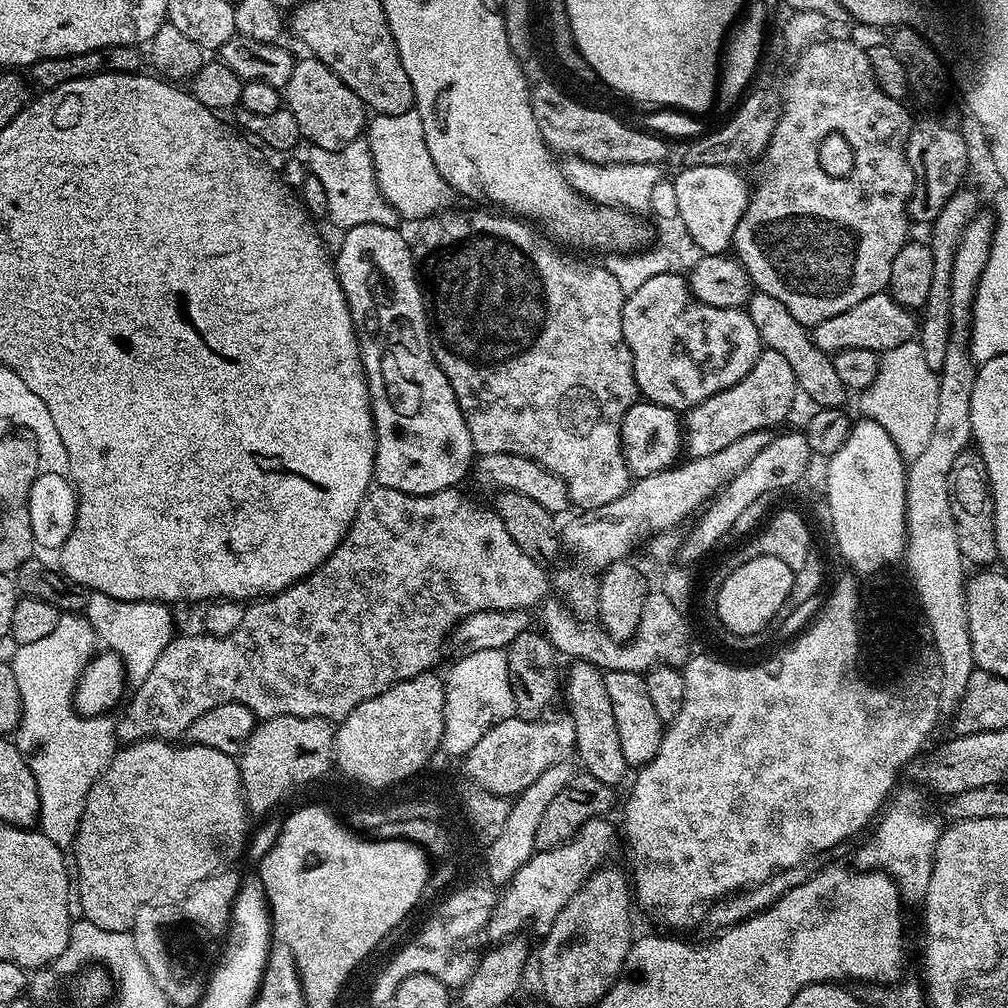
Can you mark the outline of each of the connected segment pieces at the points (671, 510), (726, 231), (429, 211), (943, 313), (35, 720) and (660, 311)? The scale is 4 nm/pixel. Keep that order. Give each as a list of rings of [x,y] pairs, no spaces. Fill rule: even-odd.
[[[771,431],[746,434],[746,438],[730,442],[730,446],[726,446],[726,450],[718,450],[718,454],[694,456],[658,474],[636,480],[622,498],[614,498],[614,502],[606,506],[585,511],[565,528],[563,525],[563,547],[577,552],[590,567],[596,568],[592,570],[603,570],[614,562],[628,560],[644,539],[647,541],[657,534],[667,533],[687,516],[695,517],[724,485],[754,462],[754,457],[770,443],[772,437]]]
[[[688,164],[676,176],[672,192],[676,195],[675,211],[704,254],[724,254],[729,251],[732,235],[748,205],[750,184],[732,166],[702,166]]]
[[[414,108],[406,114],[373,115],[366,126],[366,139],[380,191],[403,221],[419,222],[453,205],[451,203],[456,199],[456,193],[438,173],[426,147],[421,116]]]
[[[968,186],[955,192],[942,208],[942,214],[930,225],[932,240],[930,247],[934,254],[934,282],[930,282],[930,294],[918,316],[918,344],[924,352],[924,359],[932,371],[940,372],[946,360],[946,350],[952,341],[952,315],[950,314],[950,272],[954,270],[954,254],[958,250],[958,242],[966,230],[966,226],[981,211],[982,205]]]
[[[61,614],[49,636],[15,650],[10,663],[14,682],[18,682],[20,727],[14,733],[14,743],[38,782],[39,831],[68,850],[76,843],[82,810],[94,782],[118,751],[116,720],[108,714],[81,716],[74,703],[76,683],[98,652],[96,631],[82,614]]]
[[[678,273],[655,275],[634,293],[625,295],[622,334],[630,346],[637,393],[647,403],[672,408],[678,414],[687,413],[706,398],[734,386],[734,382],[742,382],[762,351],[758,329],[744,308],[719,308],[698,302],[688,289],[687,279]]]

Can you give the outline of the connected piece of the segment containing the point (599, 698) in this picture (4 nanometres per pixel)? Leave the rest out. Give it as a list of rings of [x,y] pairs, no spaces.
[[[576,662],[568,672],[562,684],[562,696],[568,699],[567,711],[576,723],[575,755],[579,763],[584,763],[583,771],[589,776],[598,778],[598,782],[606,782],[619,786],[624,775],[630,772],[630,765],[622,754],[622,745],[618,738],[618,725],[614,723],[614,706],[610,706],[610,694],[606,694],[604,672],[592,664]]]

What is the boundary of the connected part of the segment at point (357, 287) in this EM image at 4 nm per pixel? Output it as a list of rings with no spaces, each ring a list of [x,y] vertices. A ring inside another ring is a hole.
[[[366,224],[354,226],[343,233],[344,241],[341,242],[340,249],[337,252],[335,249],[334,263],[336,265],[336,273],[338,274],[338,282],[346,294],[346,302],[350,306],[350,318],[354,322],[362,366],[368,379],[368,393],[372,399],[372,421],[376,431],[376,457],[374,458],[374,470],[372,471],[375,483],[379,487],[389,488],[390,490],[402,490],[406,494],[429,496],[438,490],[457,487],[461,483],[459,480],[467,472],[469,475],[470,469],[474,464],[474,453],[472,451],[472,443],[470,442],[470,430],[466,430],[466,422],[464,421],[462,410],[458,406],[458,398],[454,394],[446,374],[442,374],[442,370],[432,353],[432,338],[428,331],[429,315],[426,311],[426,296],[422,291],[421,281],[418,279],[418,265],[412,258],[412,244],[409,237],[407,240],[399,230],[399,227],[392,227],[390,225]]]

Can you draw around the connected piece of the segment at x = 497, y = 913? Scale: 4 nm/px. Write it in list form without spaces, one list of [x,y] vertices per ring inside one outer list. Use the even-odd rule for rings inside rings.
[[[608,818],[588,820],[562,846],[549,852],[537,851],[514,874],[511,881],[503,885],[492,917],[486,929],[486,936],[492,942],[501,942],[520,934],[529,924],[537,934],[550,930],[554,918],[578,894],[584,880],[591,872],[605,863],[608,851],[616,840],[616,832]],[[504,892],[504,893],[503,893]]]

